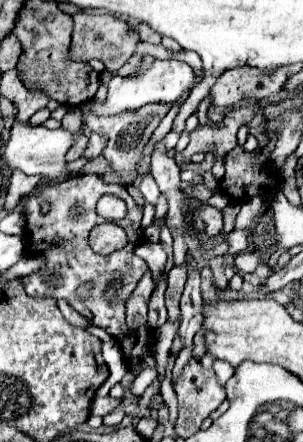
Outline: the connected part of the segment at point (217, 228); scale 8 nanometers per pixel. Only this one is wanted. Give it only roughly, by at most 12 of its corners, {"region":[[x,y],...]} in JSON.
{"region":[[200,204],[206,234],[216,236],[223,228],[221,211]]}

